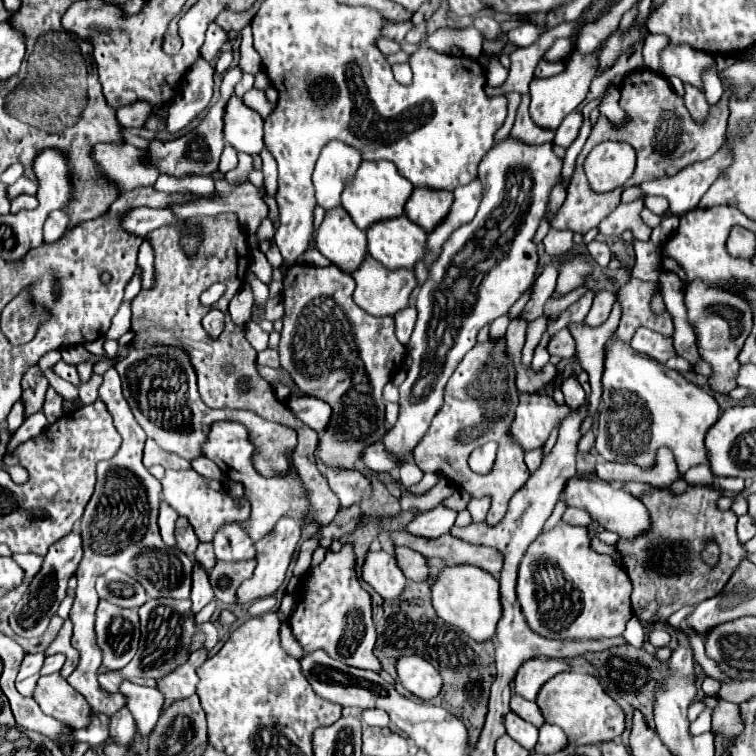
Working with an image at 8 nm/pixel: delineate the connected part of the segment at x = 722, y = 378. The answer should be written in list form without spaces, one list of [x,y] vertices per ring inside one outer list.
[[[695,279],[687,285],[685,305],[689,311],[689,323],[693,325],[693,329],[697,333],[697,345],[699,345],[701,359],[711,363],[711,367],[715,371],[713,377],[709,379],[709,385],[715,393],[727,395],[731,389],[737,387],[735,385],[735,375],[739,371],[737,353],[741,351],[745,339],[751,333],[753,307],[741,293],[707,285],[701,279]]]

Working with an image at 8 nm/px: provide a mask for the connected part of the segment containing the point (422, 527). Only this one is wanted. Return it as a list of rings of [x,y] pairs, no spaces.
[[[435,507],[431,511],[415,515],[415,519],[411,523],[407,523],[405,529],[411,535],[419,535],[425,539],[437,539],[437,537],[449,533],[449,529],[455,523],[455,517],[457,517],[457,511],[451,511],[447,507]]]

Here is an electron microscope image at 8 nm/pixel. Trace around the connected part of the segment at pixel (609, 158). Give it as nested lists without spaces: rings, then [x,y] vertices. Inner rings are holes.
[[[601,143],[585,161],[585,173],[595,191],[621,187],[635,169],[635,151],[627,143]]]

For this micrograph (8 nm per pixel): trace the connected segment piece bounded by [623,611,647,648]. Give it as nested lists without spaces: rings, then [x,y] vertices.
[[[633,611],[633,617],[627,622],[623,637],[627,643],[635,645],[635,647],[642,648],[643,641],[647,640],[647,636],[644,633],[644,622],[635,615]]]

